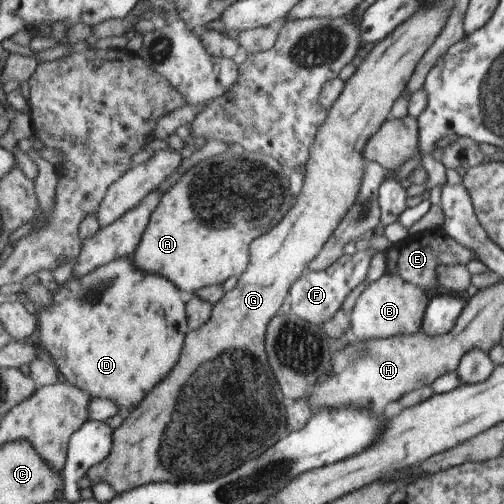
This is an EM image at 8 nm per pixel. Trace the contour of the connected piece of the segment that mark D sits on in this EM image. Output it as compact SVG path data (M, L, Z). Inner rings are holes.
M124 257L123 259L116 259L114 262L108 263L103 267L98 267L92 274L83 277L72 277L66 281L58 289L53 291L54 298L52 304L47 307L43 307L40 313L41 330L41 346L51 353L51 356L59 366L62 375L65 376L72 384L78 385L80 388L87 390L93 396L93 398L100 397L105 399L115 400L122 408L136 408L174 370L174 366L180 362L180 358L183 355L184 347L187 344L187 336L191 330L191 320L187 311L188 295L173 281L165 276L144 272L135 261L134 257ZM114 298L116 302L118 300L128 300L122 306L116 308L114 312Z

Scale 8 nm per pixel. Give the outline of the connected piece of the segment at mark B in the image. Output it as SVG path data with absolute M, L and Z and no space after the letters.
M386 273L371 282L353 304L352 337L360 341L387 339L394 335L412 335L422 330L428 298L419 285L404 280L400 275Z

